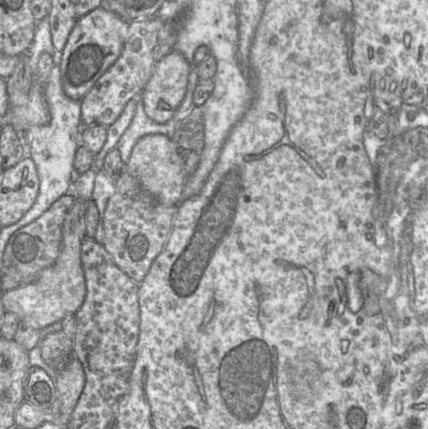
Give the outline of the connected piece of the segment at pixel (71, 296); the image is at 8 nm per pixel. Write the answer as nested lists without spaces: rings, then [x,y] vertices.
[[[76,200],[67,213],[62,227],[61,253],[55,263],[44,269],[37,278],[22,287],[1,294],[2,304],[7,312],[13,312],[22,320],[33,322],[43,329],[71,313],[76,313],[86,295],[86,283],[81,261],[81,244],[86,236],[87,202]]]

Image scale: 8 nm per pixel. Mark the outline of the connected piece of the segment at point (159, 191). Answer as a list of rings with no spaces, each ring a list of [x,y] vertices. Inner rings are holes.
[[[153,133],[141,137],[133,147],[125,167],[137,179],[141,187],[161,204],[172,206],[180,203],[186,175],[175,152],[174,145],[168,136]]]

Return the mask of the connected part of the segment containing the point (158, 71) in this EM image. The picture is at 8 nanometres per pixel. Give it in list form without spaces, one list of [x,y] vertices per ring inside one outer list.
[[[171,50],[156,65],[141,92],[146,115],[156,123],[172,118],[186,92],[192,66],[177,50]]]

